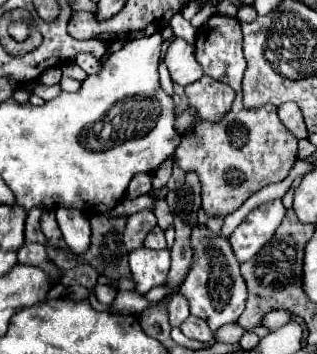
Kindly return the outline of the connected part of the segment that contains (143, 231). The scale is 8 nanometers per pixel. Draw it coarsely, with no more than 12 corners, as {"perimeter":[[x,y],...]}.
{"perimeter":[[151,210],[127,216],[123,242],[127,250],[143,246],[157,224]]}

